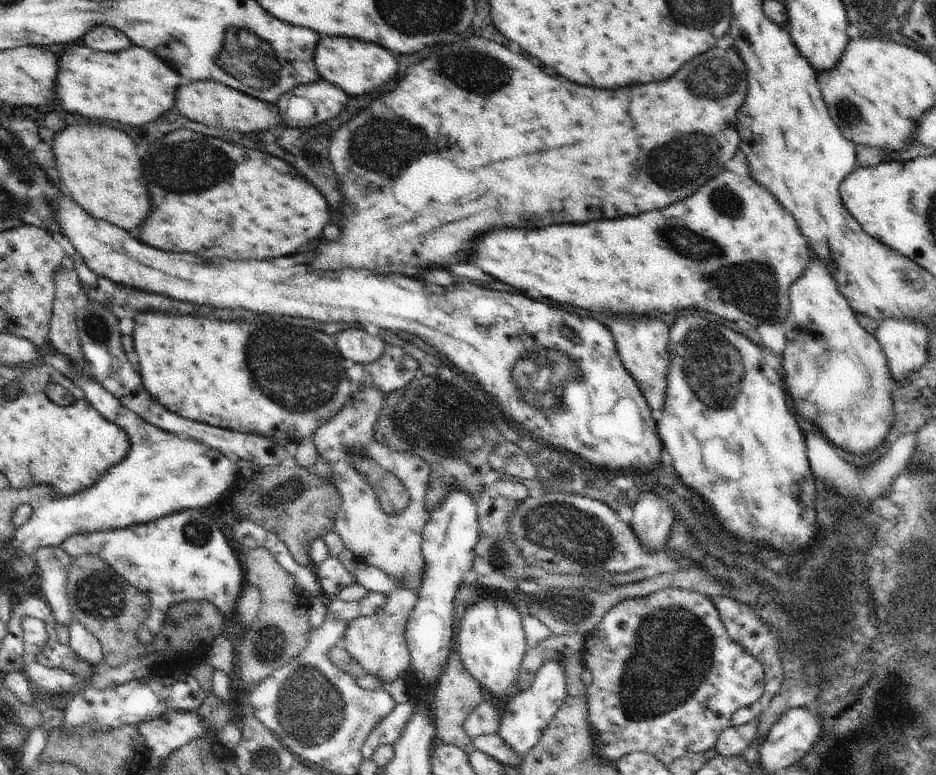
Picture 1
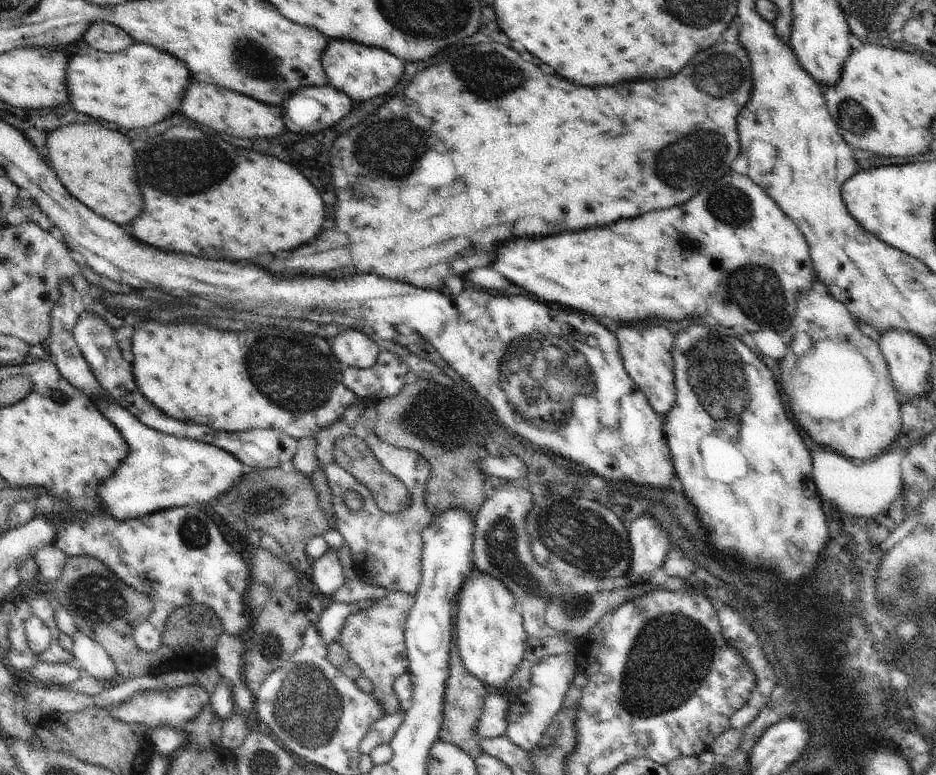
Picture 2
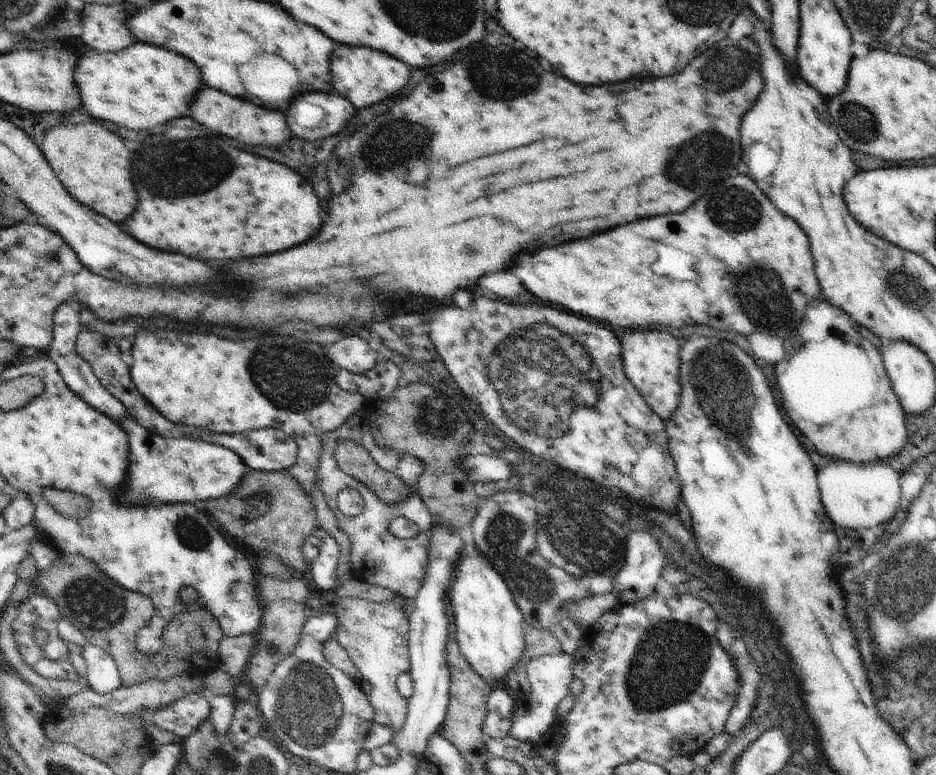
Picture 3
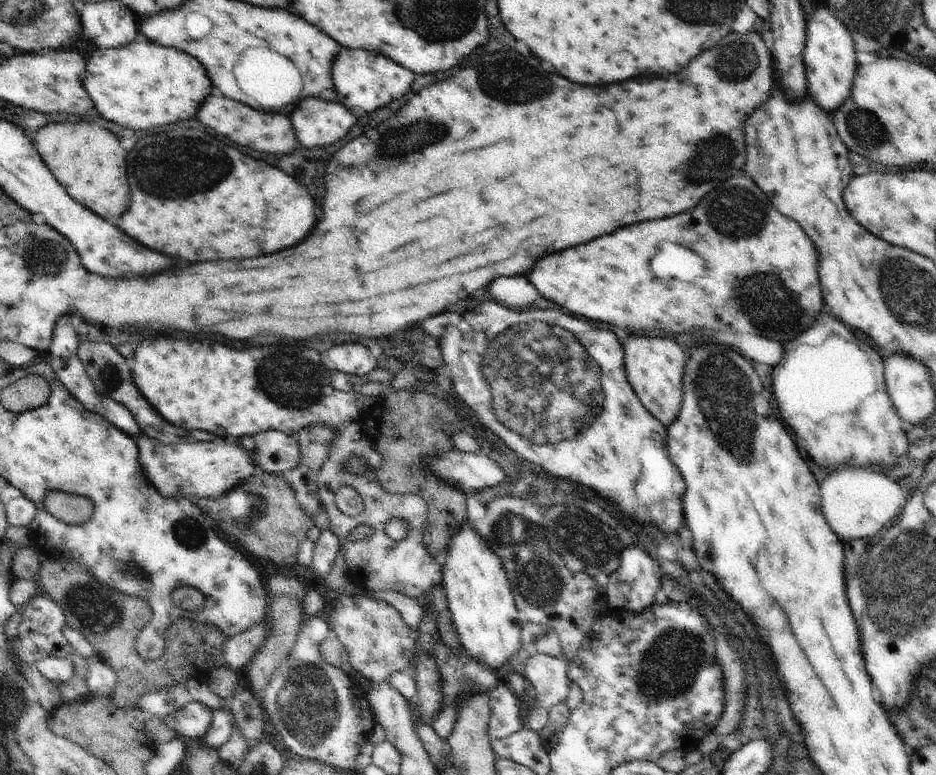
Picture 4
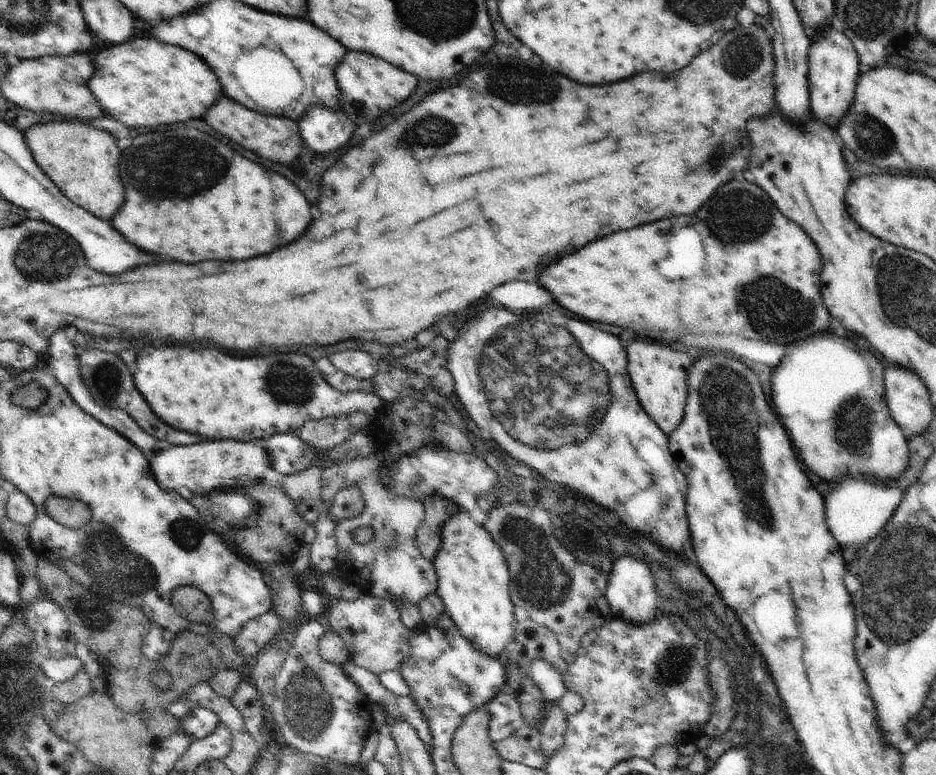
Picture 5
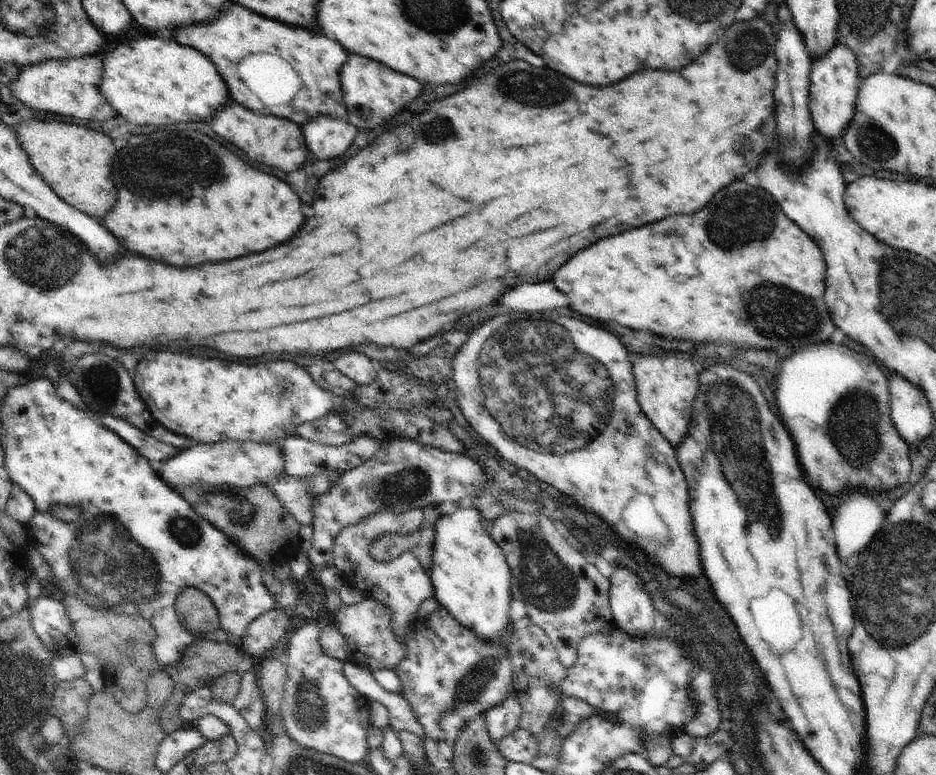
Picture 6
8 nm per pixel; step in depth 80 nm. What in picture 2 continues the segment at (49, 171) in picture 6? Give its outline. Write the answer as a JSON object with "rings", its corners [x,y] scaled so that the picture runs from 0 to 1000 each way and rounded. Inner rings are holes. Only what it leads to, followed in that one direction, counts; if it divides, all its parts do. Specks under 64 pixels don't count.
{"rings":[[[77,160],[71,165],[58,168],[49,181],[49,194],[51,194],[52,213],[61,228],[64,225],[63,231],[68,243],[98,274],[128,292],[141,286],[152,274],[154,261],[145,232],[145,222],[143,222],[143,194],[139,188],[139,181],[128,170],[113,168],[107,160]]]}

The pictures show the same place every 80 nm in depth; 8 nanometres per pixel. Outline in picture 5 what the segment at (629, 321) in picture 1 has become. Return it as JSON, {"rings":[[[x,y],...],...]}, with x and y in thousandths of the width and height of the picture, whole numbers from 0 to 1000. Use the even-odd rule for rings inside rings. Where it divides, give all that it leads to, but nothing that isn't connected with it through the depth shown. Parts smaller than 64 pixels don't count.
{"rings":[[[690,437],[686,439],[686,441],[679,439],[669,449],[675,498],[690,534],[697,539],[709,560],[716,563],[726,550],[731,539],[736,502],[735,484],[740,471],[740,463],[733,458],[733,455],[717,452],[714,446],[703,446],[703,444],[697,444],[697,441],[688,444],[687,440],[690,440]]]}

